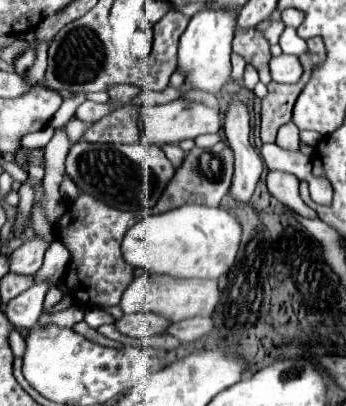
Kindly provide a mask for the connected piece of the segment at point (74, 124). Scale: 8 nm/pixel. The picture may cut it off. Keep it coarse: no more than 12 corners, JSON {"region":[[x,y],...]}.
{"region":[[77,116],[63,124],[69,142],[75,144],[83,138],[91,122]]}

